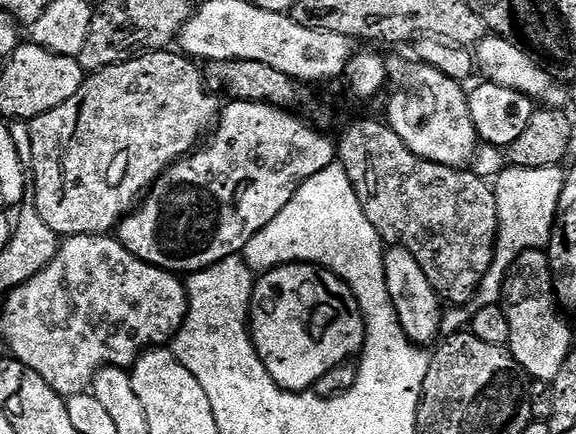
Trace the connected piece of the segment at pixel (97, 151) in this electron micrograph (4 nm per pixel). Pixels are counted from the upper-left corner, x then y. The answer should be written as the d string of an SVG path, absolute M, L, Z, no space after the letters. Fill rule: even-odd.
M175 50L135 54L130 58L123 59L119 64L103 68L100 72L90 73L84 79L83 85L77 90L77 94L73 94L73 98L69 98L69 102L61 102L61 106L57 106L30 121L31 155L29 157L29 172L30 175L31 172L35 175L33 207L37 210L37 214L41 214L41 219L49 226L49 230L53 230L61 238L114 233L118 229L119 223L123 221L123 217L140 203L141 197L162 176L163 171L170 168L176 160L182 160L204 139L205 134L214 129L221 111L219 100L220 97L210 91L205 83L205 76L200 65L194 59L188 58Z

